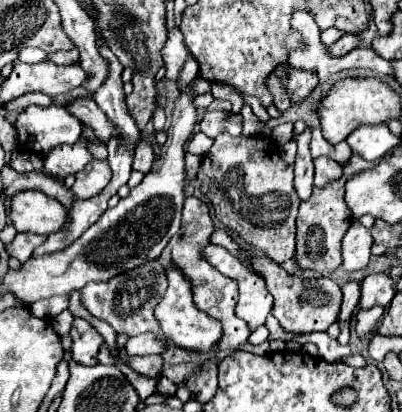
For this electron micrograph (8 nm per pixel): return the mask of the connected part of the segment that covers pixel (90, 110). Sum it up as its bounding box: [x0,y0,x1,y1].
[65,99,117,143]

